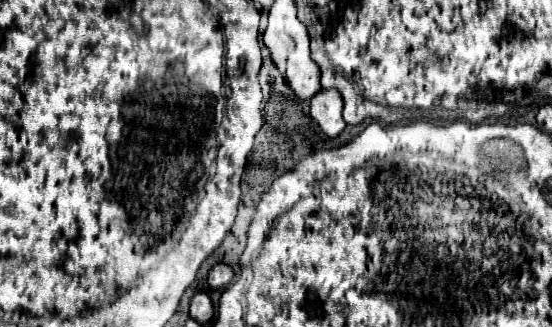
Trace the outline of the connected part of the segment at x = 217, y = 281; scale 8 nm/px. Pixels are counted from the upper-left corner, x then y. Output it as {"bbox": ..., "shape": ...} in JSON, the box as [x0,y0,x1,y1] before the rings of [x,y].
{"bbox":[208,263,234,289],"shape":[[[218,263],[208,273],[208,285],[210,289],[224,289],[234,279],[234,269],[226,263]]]}

